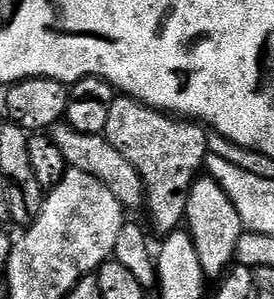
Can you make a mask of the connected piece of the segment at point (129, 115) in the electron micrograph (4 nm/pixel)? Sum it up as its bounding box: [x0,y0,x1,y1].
[105,96,208,236]

